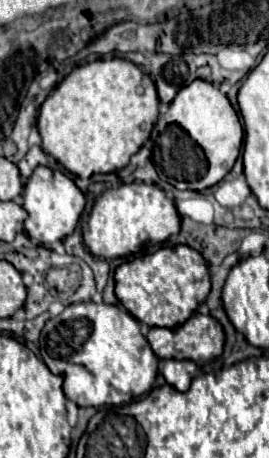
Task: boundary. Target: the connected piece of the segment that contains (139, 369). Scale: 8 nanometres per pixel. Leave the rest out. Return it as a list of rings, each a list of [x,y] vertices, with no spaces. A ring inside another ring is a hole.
[[[90,301],[90,303],[72,303],[72,305],[68,305],[58,317],[46,321],[46,325],[44,325],[44,329],[42,329],[42,335],[40,335],[40,357],[42,357],[42,361],[48,365],[48,369],[50,369],[54,375],[62,375],[62,377],[64,377],[64,385],[62,385],[64,395],[66,395],[70,401],[74,401],[76,405],[80,405],[80,407],[102,407],[102,405],[122,405],[122,403],[130,403],[130,401],[134,401],[134,399],[146,395],[146,393],[152,389],[154,379],[156,379],[156,371],[158,371],[158,357],[152,353],[152,349],[150,349],[146,337],[142,335],[140,323],[138,323],[122,305],[92,303],[92,301]]]

